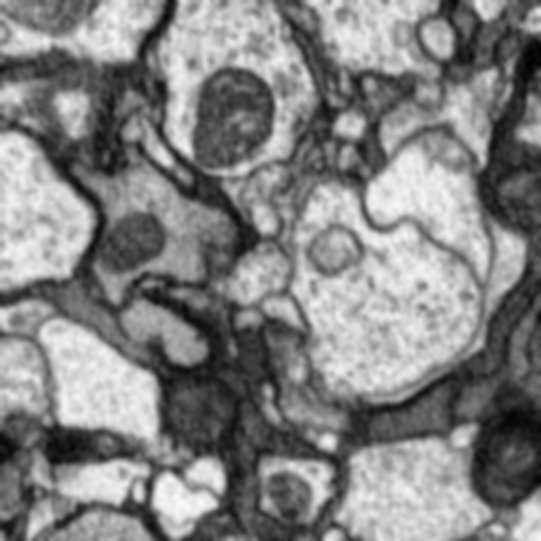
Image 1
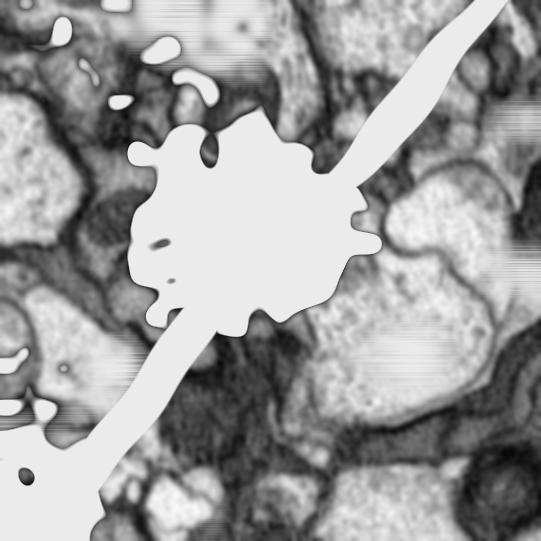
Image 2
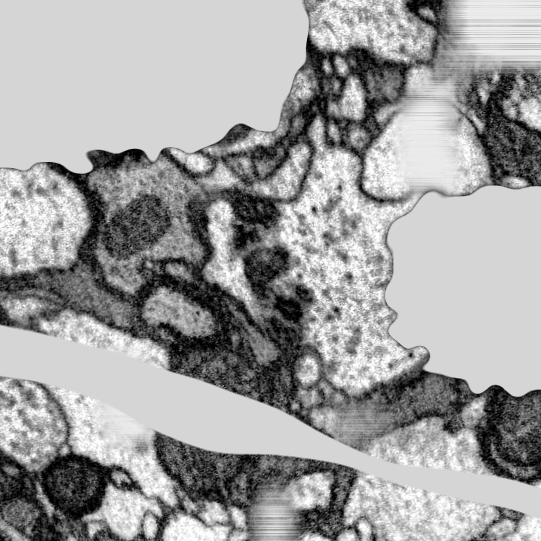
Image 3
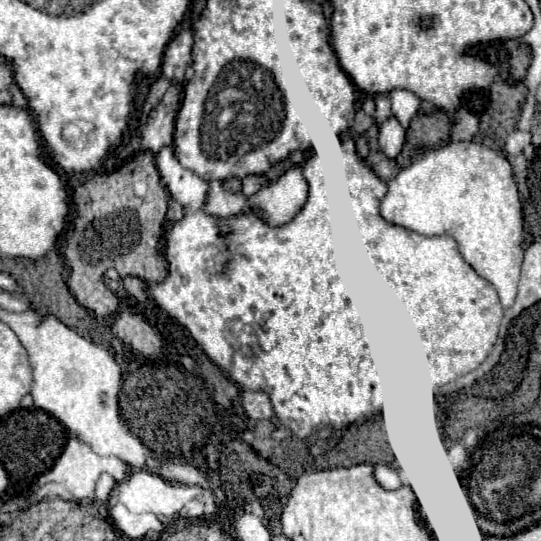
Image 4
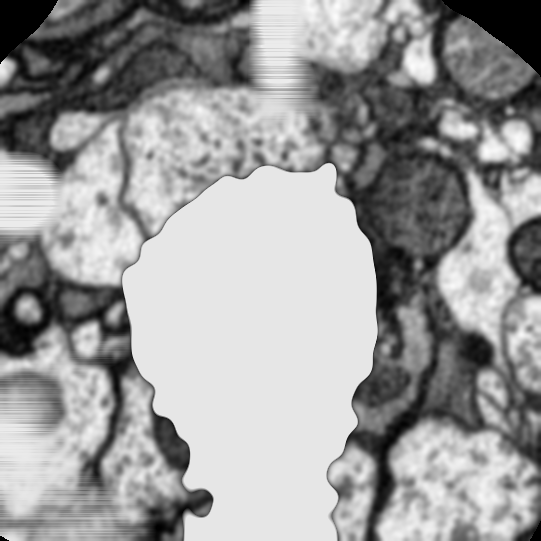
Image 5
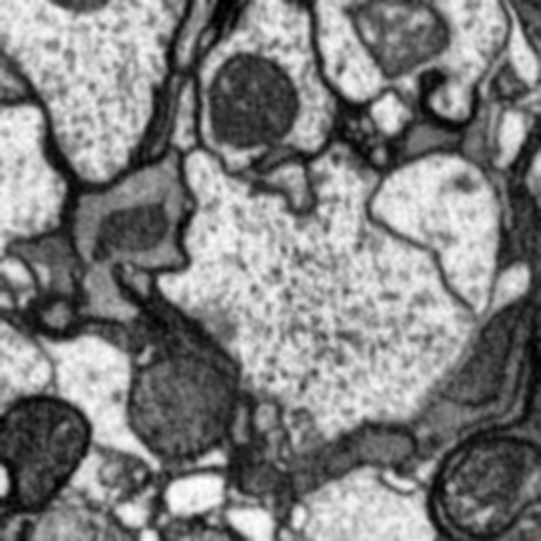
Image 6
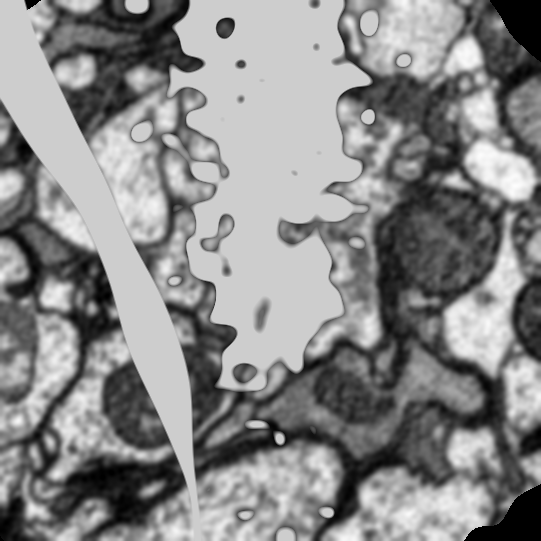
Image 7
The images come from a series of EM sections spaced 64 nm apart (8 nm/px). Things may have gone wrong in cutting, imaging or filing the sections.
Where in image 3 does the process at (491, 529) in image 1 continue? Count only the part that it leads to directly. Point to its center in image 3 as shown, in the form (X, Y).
(503, 526)

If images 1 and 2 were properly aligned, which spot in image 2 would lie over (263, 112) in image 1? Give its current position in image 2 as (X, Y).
(269, 103)

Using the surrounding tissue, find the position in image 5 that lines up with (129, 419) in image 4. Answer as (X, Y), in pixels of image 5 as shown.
(456, 219)

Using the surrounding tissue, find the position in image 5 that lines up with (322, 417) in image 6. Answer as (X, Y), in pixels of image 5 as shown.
(307, 120)

